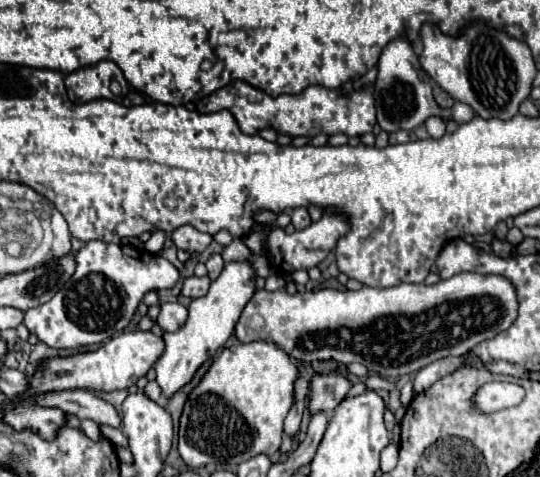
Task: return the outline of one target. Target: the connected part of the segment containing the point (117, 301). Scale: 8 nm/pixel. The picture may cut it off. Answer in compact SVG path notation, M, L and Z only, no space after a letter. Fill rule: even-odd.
M85 242L75 254L75 262L77 268L63 290L59 290L51 302L25 312L23 324L27 330L53 348L79 348L111 340L127 328L147 292L173 288L179 280L179 270L169 260L123 244Z

